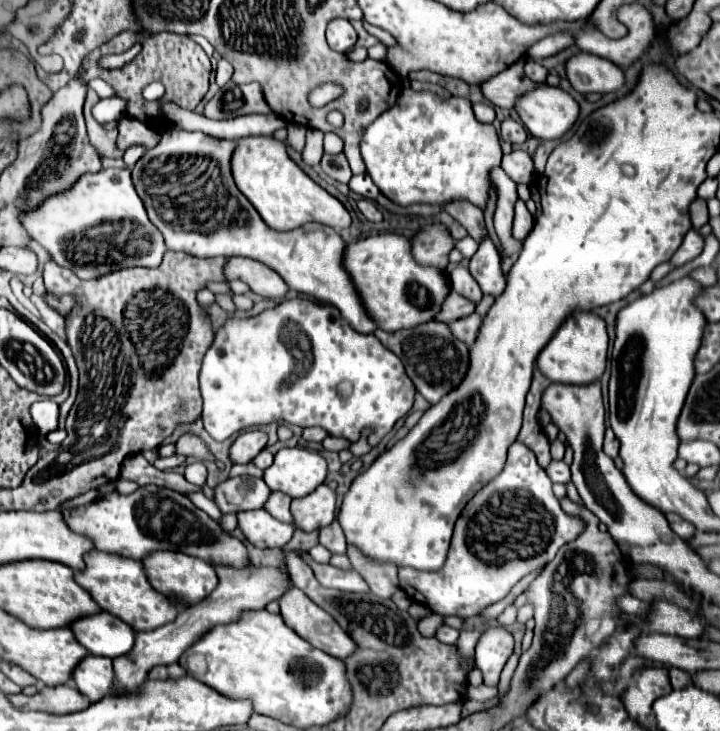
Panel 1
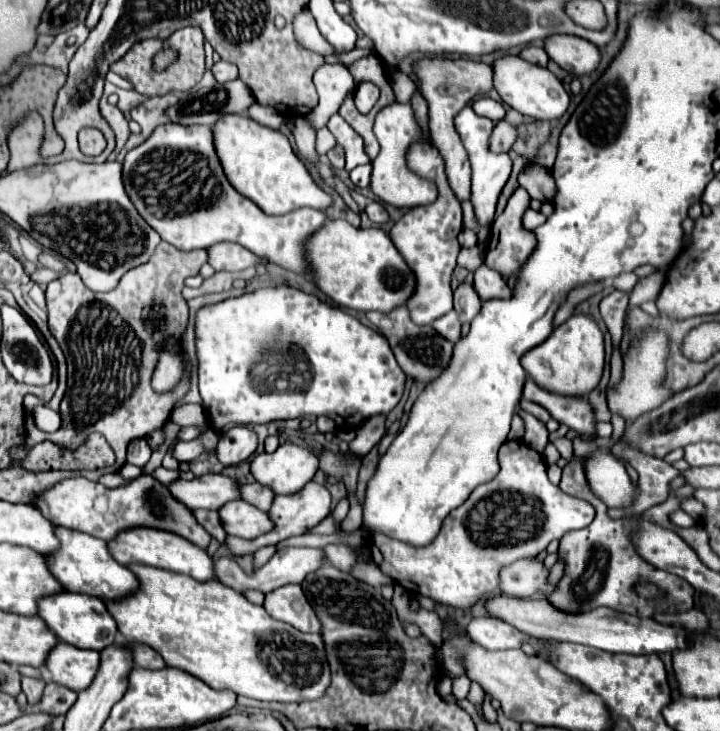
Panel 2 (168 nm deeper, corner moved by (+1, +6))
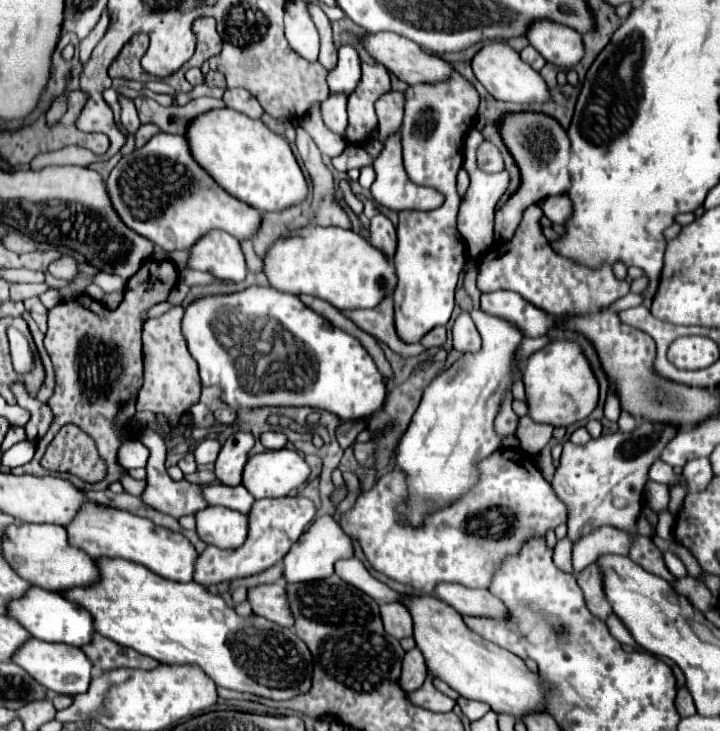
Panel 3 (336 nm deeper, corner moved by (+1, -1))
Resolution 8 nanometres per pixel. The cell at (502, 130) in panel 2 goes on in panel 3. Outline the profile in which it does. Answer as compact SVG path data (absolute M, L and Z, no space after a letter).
M483 142L477 150L477 162L483 166L485 172L501 172L505 168L503 156L499 152L499 148L491 142Z

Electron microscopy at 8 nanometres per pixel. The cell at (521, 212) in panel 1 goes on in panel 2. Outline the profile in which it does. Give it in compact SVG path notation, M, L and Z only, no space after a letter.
M529 209L529 211L525 213L525 217L523 217L523 225L525 225L525 229L529 229L529 231L537 229L537 227L543 225L543 223L545 223L545 217L543 217L541 213L533 211L533 209Z

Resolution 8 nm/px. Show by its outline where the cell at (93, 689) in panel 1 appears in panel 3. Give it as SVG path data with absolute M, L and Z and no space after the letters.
M33 638L29 646L21 648L21 654L17 654L13 662L17 662L23 670L27 670L39 684L43 684L45 688L57 694L67 694L67 696L83 694L87 692L91 682L91 670L93 670L91 660L83 650L73 650L71 646L53 646L49 642L41 642Z

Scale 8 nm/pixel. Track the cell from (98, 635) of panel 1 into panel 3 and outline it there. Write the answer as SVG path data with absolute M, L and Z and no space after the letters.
M33 586L33 590L29 590L29 594L25 594L25 598L21 598L21 602L13 602L13 610L9 610L9 616L15 616L17 622L21 622L25 626L25 630L29 630L29 634L33 634L33 638L39 638L45 642L83 648L87 644L91 644L93 634L95 634L93 616L89 610L65 600L61 594L53 594L51 590L43 590L37 586Z

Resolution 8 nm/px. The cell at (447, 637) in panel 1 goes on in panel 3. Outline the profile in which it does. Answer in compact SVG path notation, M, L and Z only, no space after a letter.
M399 602L381 604L381 618L383 618L385 630L393 634L397 640L413 634L413 618L405 604L399 604Z

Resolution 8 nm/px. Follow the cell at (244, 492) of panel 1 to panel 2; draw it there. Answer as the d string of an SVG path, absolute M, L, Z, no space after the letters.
M207 473L195 477L193 481L177 479L169 483L173 495L179 503L185 503L189 509L217 509L227 501L239 499L237 481L221 473Z

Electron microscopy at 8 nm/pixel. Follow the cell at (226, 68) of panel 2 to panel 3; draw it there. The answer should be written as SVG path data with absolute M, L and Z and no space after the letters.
M225 88L223 102L229 108L233 108L233 110L249 116L249 118L261 118L263 116L259 102L245 88Z

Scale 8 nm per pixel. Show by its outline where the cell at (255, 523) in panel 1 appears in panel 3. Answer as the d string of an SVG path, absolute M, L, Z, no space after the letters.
M209 506L209 510L201 510L195 518L199 538L213 546L237 548L245 542L249 532L247 516L223 506Z

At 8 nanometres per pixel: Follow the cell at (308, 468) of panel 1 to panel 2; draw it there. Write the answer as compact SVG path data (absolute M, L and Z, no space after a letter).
M291 442L273 453L259 453L251 461L251 475L257 483L271 487L275 495L297 493L317 473L319 459L310 448Z

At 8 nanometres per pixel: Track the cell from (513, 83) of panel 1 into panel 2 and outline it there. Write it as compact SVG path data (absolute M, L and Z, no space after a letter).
M417 59L413 61L413 73L419 79L419 89L423 97L429 101L429 129L433 143L441 151L447 167L447 177L449 185L455 191L457 199L469 199L471 191L471 167L469 167L469 157L467 151L457 137L453 119L455 115L477 95L477 93L487 93L493 89L493 69L491 65L479 63L479 61L469 61L469 59Z

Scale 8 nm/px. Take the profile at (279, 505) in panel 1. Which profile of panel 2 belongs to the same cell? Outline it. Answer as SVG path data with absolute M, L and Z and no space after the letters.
M241 483L241 499L255 505L261 511L269 511L273 501L273 491L269 487L263 487L259 483Z

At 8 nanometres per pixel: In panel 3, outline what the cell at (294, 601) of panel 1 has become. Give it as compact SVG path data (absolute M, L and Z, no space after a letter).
M285 582L261 584L257 588L249 588L247 598L257 616L265 616L267 620L277 622L283 628L293 628L295 616L291 612Z

